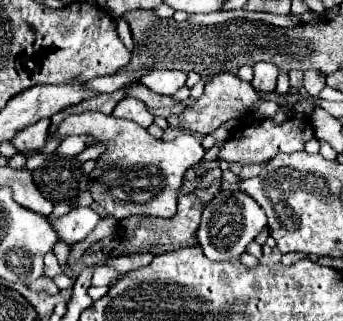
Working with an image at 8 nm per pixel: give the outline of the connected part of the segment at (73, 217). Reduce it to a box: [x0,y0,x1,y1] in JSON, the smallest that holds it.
[56,206,100,244]

